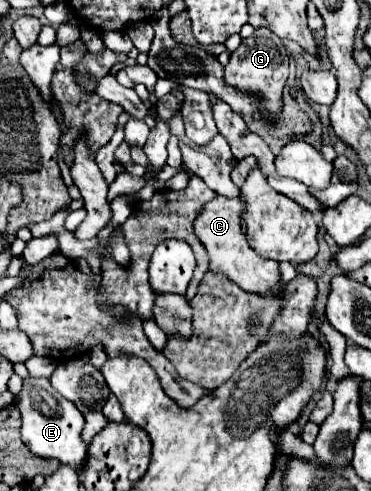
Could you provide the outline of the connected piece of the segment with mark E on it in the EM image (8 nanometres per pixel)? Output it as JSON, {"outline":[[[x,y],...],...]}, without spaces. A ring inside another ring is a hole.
{"outline":[[[24,378],[22,390],[18,394],[18,408],[22,416],[22,440],[24,444],[42,458],[56,458],[62,464],[70,464],[76,470],[84,464],[86,458],[86,444],[82,442],[82,428],[84,428],[84,416],[80,410],[68,402],[66,398],[60,398],[56,390],[52,390],[50,380],[46,378]]]}

